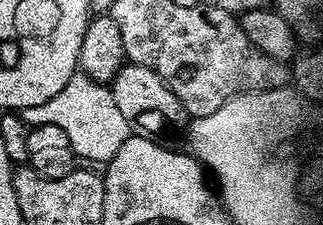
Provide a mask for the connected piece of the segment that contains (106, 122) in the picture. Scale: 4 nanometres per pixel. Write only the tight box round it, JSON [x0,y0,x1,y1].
[21,74,125,160]

